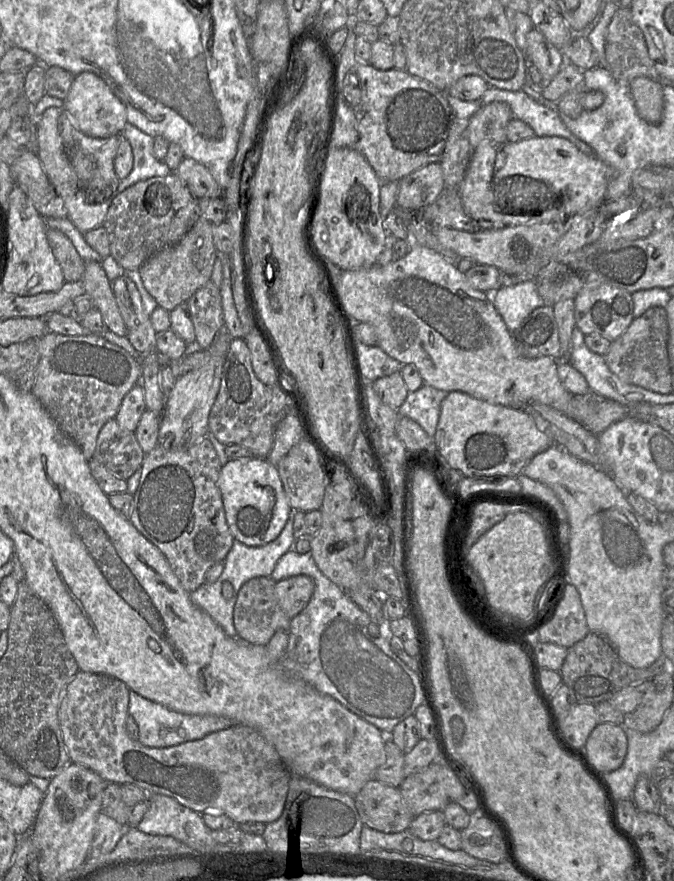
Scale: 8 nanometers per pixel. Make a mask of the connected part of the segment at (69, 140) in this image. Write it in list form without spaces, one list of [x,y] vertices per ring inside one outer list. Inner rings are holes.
[[[62,112],[59,116],[58,128],[66,155],[77,175],[87,202],[99,204],[109,200],[118,188],[120,181],[114,169],[114,159],[122,135],[114,135],[107,138],[87,136],[74,126],[71,117],[66,112]]]

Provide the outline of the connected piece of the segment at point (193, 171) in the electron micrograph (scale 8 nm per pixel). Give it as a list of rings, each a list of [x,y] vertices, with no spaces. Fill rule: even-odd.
[[[185,157],[172,173],[176,173],[198,199],[222,197],[223,191],[208,168],[192,158]]]

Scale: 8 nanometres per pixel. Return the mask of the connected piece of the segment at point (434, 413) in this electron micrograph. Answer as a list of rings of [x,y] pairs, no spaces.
[[[424,384],[414,392],[409,392],[406,400],[397,409],[400,416],[406,416],[417,422],[430,437],[434,437],[440,416],[440,406],[449,392]]]

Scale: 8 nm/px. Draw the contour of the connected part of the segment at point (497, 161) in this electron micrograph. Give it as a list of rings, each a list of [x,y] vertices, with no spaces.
[[[534,136],[502,145],[482,141],[471,156],[459,187],[459,196],[466,213],[473,220],[478,220],[480,229],[502,229],[572,218],[597,209],[606,199],[607,186],[611,178],[612,170],[605,162],[597,156],[584,154],[564,137]]]

